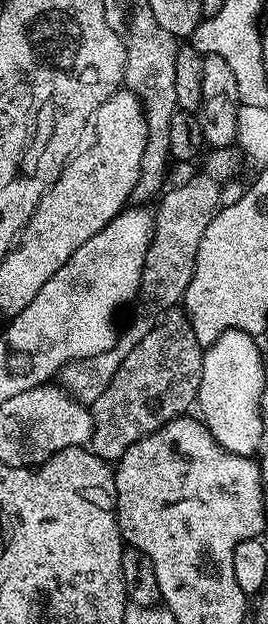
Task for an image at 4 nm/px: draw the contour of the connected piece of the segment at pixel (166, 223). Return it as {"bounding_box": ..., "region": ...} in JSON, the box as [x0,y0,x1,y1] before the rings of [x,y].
{"bounding_box":[139,148,241,308],"region":[[[215,148],[210,153],[206,155],[207,163],[203,166],[207,174],[199,174],[196,178],[189,179],[184,186],[175,186],[171,191],[168,189],[158,199],[159,210],[154,211],[155,231],[151,234],[151,243],[145,252],[143,275],[139,285],[139,294],[147,297],[155,306],[175,308],[182,303],[183,293],[189,288],[189,280],[193,280],[193,268],[201,236],[205,236],[209,220],[221,206],[219,203],[221,184],[234,179],[239,160],[241,164],[240,155],[234,149]]]}

